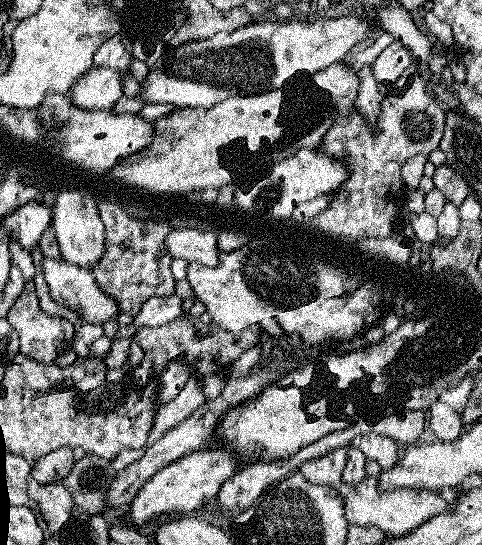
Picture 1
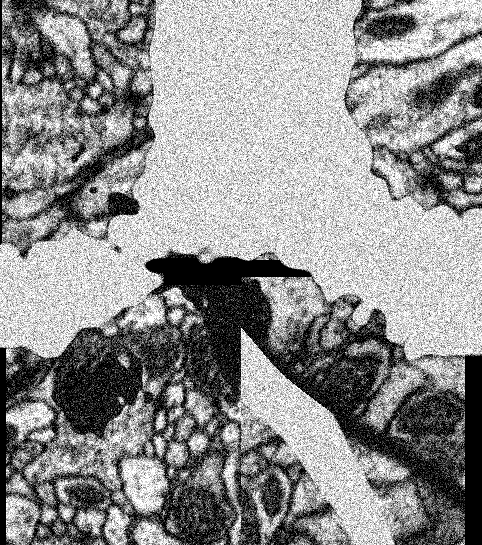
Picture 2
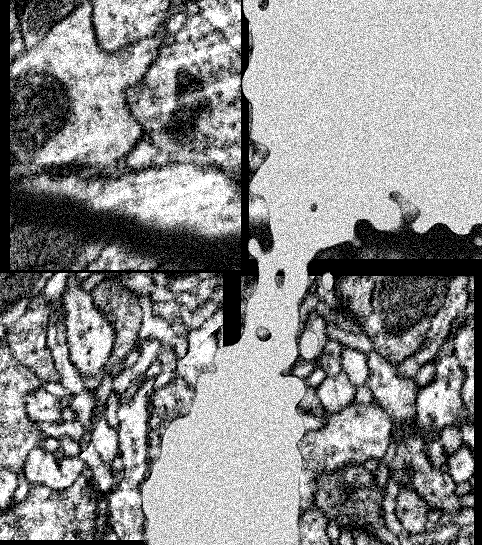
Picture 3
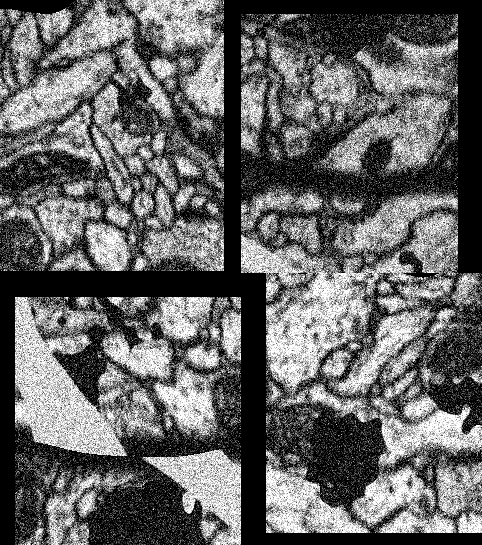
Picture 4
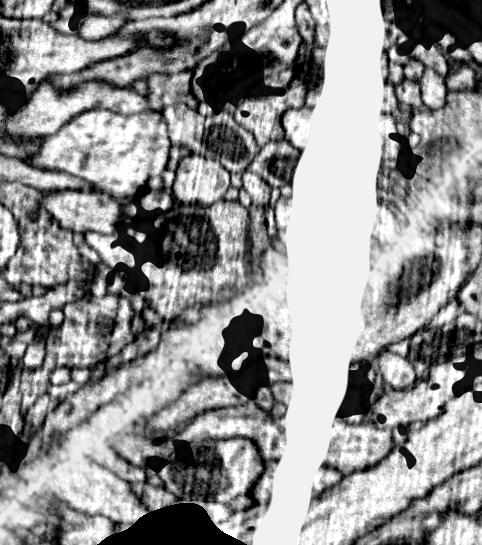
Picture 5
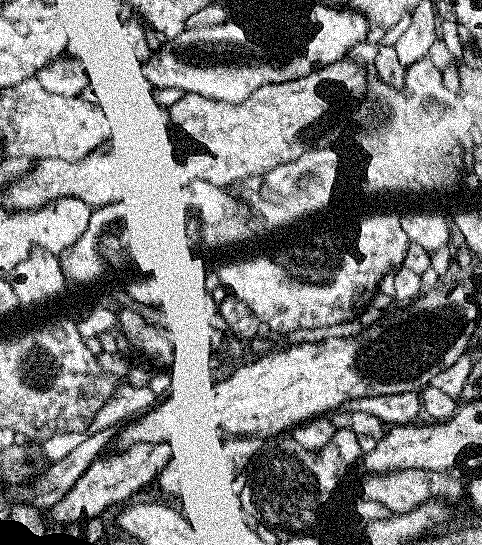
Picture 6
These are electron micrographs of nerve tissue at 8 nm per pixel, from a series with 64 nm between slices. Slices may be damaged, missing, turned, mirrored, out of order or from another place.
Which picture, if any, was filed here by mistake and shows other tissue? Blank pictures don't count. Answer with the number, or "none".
3

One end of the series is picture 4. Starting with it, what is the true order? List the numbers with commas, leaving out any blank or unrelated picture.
4, 5, 1, 6, 2

